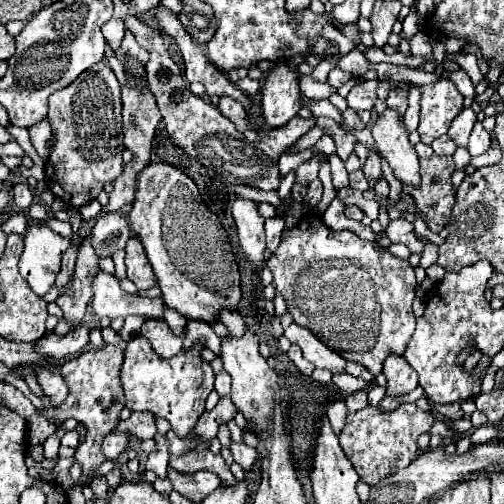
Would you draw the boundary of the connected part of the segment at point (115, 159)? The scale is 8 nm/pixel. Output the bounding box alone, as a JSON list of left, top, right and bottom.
[45,63,123,207]

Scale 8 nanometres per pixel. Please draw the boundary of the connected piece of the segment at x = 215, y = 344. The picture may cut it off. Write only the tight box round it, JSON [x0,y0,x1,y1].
[183,320,221,357]

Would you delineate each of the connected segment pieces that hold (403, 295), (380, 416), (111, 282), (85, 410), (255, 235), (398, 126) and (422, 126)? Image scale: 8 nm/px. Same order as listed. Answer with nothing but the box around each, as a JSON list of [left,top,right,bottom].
[[267,217,417,377],[339,403,433,485],[93,271,163,321],[41,345,125,475],[233,197,265,267],[371,107,419,185],[419,79,461,145]]

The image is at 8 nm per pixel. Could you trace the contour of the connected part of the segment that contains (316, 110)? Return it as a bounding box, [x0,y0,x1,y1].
[303,97,341,121]

